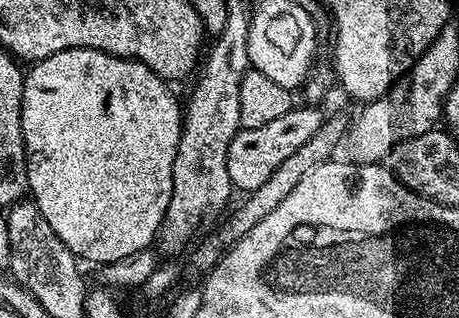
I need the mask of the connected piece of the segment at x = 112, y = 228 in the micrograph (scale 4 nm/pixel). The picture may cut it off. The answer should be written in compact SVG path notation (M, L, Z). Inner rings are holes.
M97 49L58 51L46 59L35 62L25 72L24 90L22 91L22 139L26 147L28 192L31 200L36 202L38 211L42 211L46 223L50 223L54 235L58 235L58 239L62 239L62 243L66 243L66 247L70 247L72 254L81 262L107 263L128 260L130 255L149 248L157 240L160 224L164 222L164 216L170 207L172 180L174 179L174 155L180 142L182 128L181 102L176 102L175 95L168 89L171 89L169 82L154 75L154 71L150 71L150 67L146 67L141 61L132 61L129 57L115 57Z

